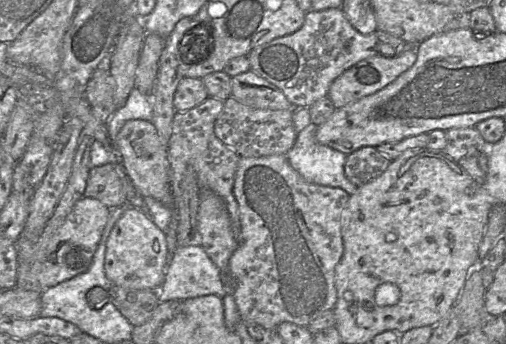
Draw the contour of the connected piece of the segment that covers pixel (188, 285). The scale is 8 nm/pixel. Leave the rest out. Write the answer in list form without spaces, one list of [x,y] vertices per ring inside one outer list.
[[[179,245],[169,257],[164,280],[156,290],[156,296],[160,303],[169,300],[184,301],[206,295],[216,295],[223,299],[227,294],[226,280],[221,271],[208,257],[201,246]]]

